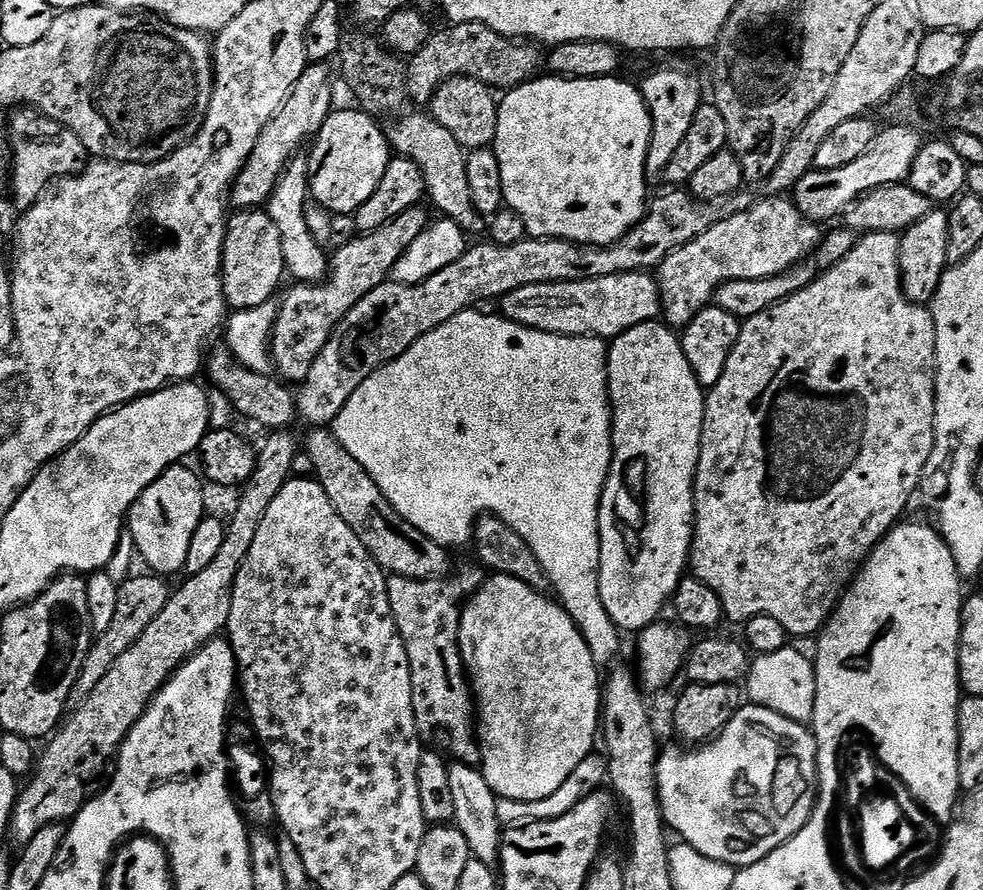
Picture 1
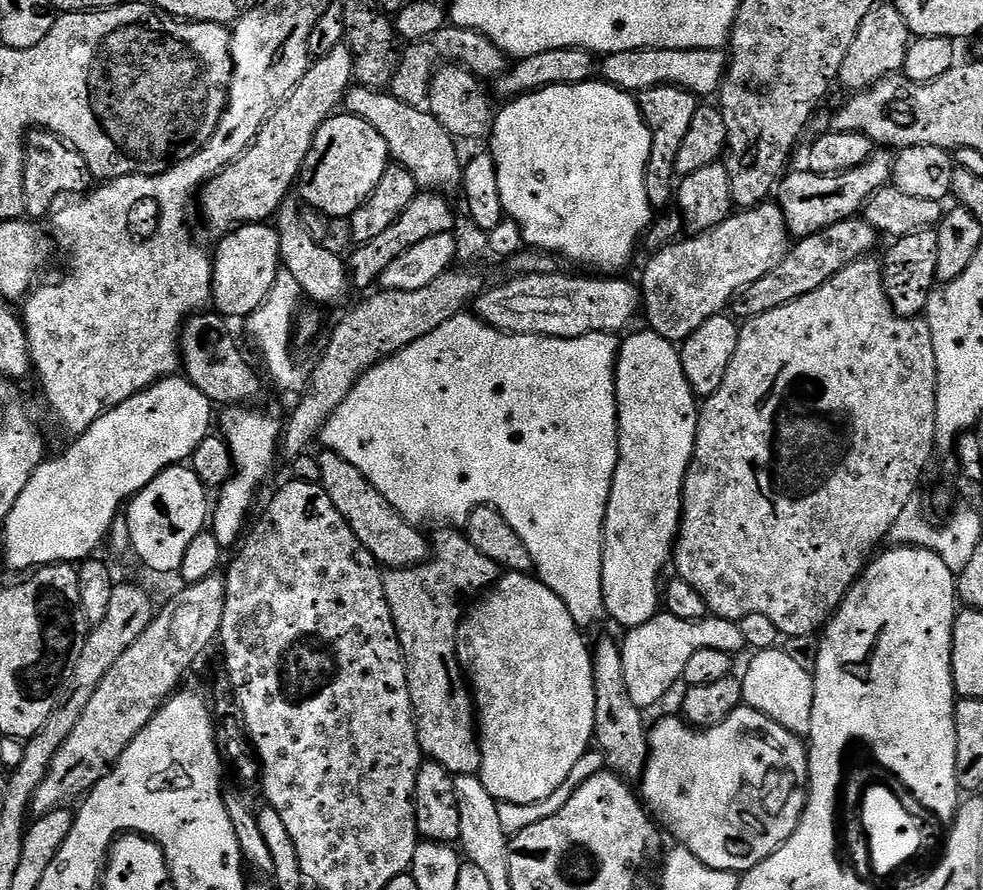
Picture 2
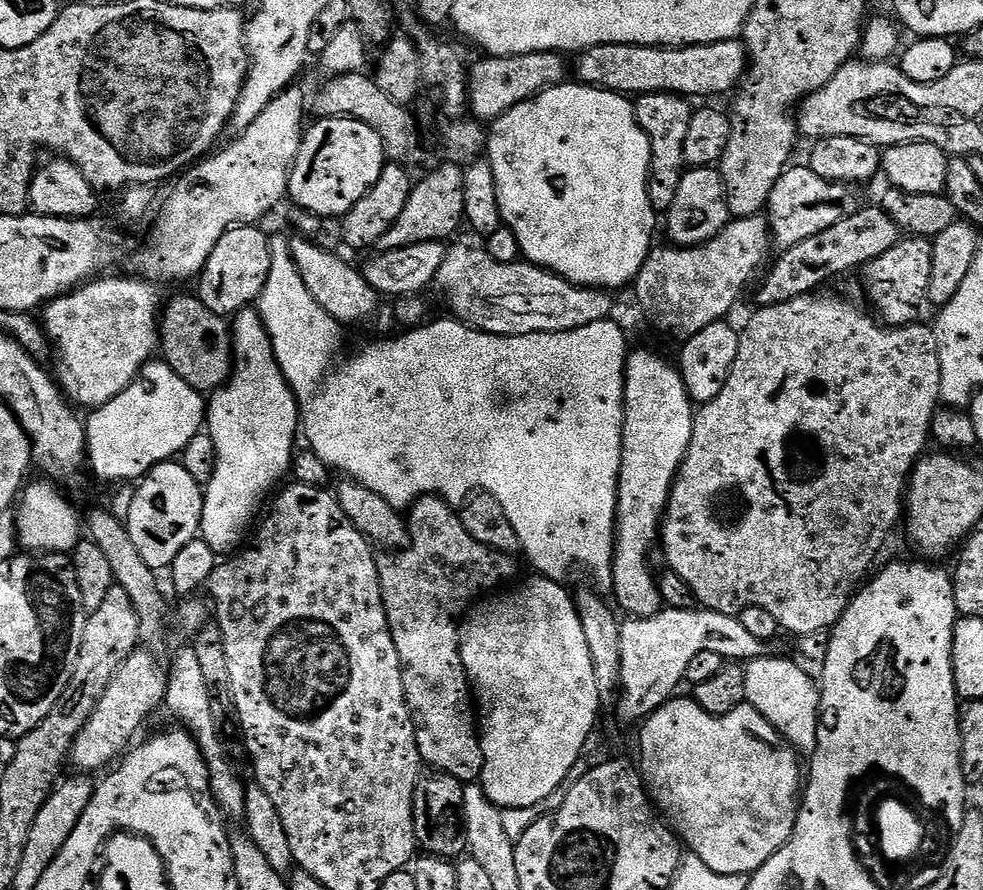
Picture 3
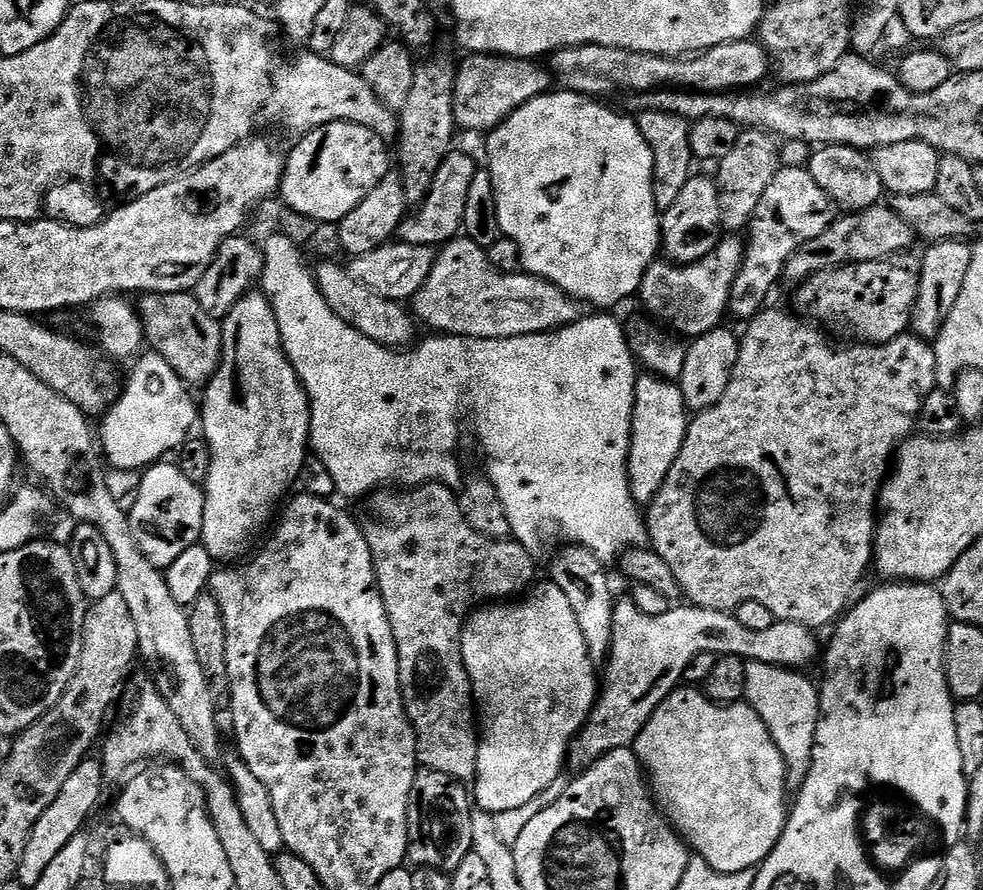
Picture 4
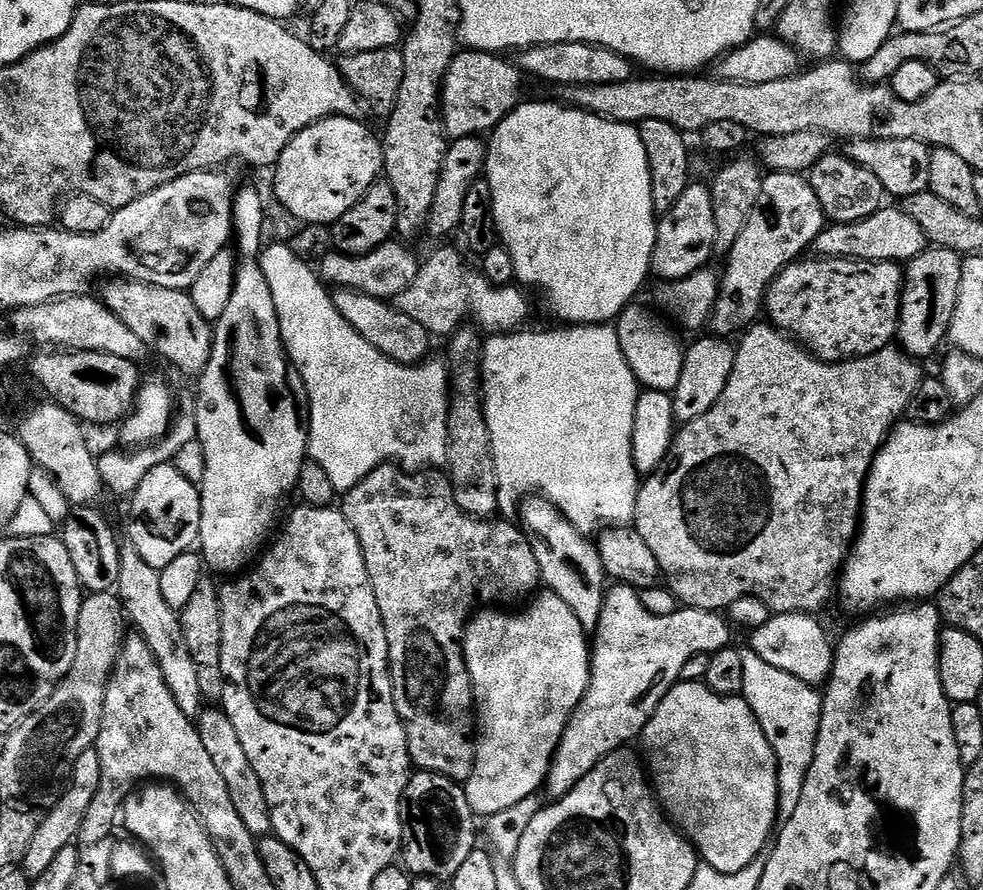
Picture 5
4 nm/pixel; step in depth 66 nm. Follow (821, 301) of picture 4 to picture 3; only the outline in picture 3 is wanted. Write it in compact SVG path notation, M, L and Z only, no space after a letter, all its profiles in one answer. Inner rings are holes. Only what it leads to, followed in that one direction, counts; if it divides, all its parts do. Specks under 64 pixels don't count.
M923 236L901 238L893 248L886 250L886 254L882 254L882 258L874 258L863 265L864 288L868 291L868 300L876 307L875 315L885 325L904 328L921 319L920 307L928 300L933 266L932 240Z

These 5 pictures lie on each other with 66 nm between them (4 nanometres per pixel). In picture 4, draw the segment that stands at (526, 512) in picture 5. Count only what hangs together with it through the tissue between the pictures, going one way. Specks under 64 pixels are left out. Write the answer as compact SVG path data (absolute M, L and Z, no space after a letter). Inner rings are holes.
M564 546L552 560L551 583L566 594L574 618L578 618L578 627L582 629L582 638L586 638L586 650L593 665L600 666L607 661L608 651L612 648L612 622L614 595L608 589L608 576L605 565L600 563L592 552L579 546Z

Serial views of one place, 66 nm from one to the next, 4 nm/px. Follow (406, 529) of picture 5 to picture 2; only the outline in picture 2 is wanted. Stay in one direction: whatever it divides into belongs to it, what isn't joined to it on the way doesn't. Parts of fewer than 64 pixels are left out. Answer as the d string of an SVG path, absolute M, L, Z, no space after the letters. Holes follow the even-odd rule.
M452 526L441 527L439 531L436 540L434 536L434 555L431 558L423 564L413 564L410 568L394 568L383 573L384 593L396 627L396 637L400 640L401 650L404 651L404 663L408 666L408 689L412 699L412 711L416 714L420 751L431 763L442 765L455 777L475 776L482 766L478 717L474 711L474 697L470 685L456 653L456 630L464 619L466 605L473 599L471 596L475 592L483 593L491 588L500 579L502 569L490 562L490 558L486 558L482 550L474 547L463 531Z

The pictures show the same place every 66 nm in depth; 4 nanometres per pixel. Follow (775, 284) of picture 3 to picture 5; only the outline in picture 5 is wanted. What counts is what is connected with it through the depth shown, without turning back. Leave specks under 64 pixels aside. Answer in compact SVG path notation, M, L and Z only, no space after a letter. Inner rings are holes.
M885 206L879 208L870 218L862 218L853 224L829 223L818 234L814 245L821 257L830 260L894 260L907 262L922 254L929 247L918 222L904 213L903 207Z

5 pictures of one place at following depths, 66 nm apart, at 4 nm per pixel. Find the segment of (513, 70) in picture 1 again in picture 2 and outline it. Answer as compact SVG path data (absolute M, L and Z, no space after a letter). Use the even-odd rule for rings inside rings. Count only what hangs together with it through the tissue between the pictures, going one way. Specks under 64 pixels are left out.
M446 26L439 32L438 40L444 43L441 48L436 42L412 42L405 47L408 49L404 48L399 53L399 64L390 83L390 91L394 98L415 108L424 108L428 102L428 87L432 81L432 74L441 61L462 64L481 78L495 78L509 67L510 60L506 53L490 38L474 31L473 28Z

